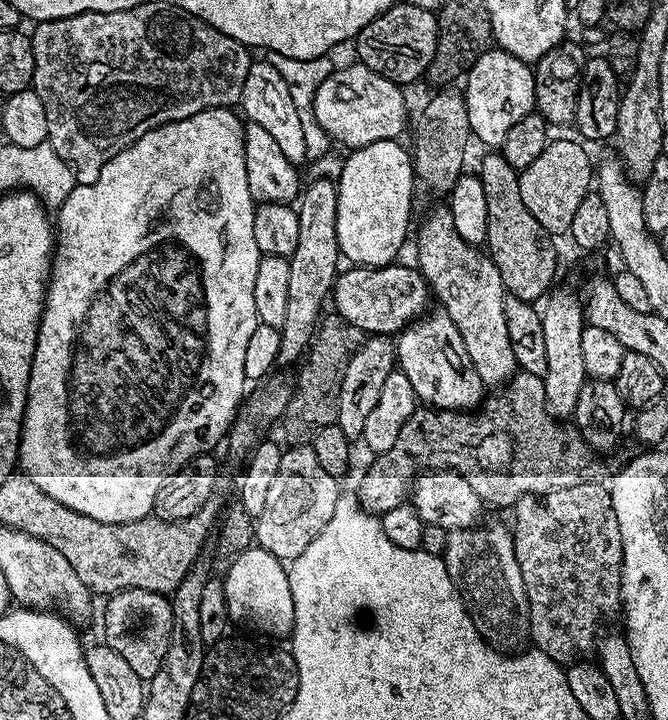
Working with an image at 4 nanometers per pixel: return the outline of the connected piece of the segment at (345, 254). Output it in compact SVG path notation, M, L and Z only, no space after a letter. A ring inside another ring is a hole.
M383 140L382 142L370 142L370 146L362 146L347 153L344 161L344 169L338 183L336 193L338 194L338 246L340 247L341 257L349 265L362 268L384 268L397 259L400 247L404 244L404 239L408 236L408 223L412 220L412 183L417 183L417 176L414 171L411 151L407 147L403 148L400 140Z

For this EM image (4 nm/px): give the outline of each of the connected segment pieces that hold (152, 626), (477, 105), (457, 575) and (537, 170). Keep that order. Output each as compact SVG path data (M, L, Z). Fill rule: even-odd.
M128 588L125 592L116 592L107 597L104 608L103 643L112 648L138 674L141 680L147 682L162 666L166 658L166 650L172 637L172 602L168 596L163 596L150 590Z
M499 50L483 52L478 58L478 62L474 62L474 66L468 69L466 73L468 85L463 85L462 88L466 110L468 111L468 127L475 139L477 136L482 143L489 144L487 146L489 149L499 149L500 144L506 138L506 133L510 131L510 126L514 126L514 122L518 122L527 112L535 109L536 99L534 98L532 73L533 69L529 65L522 63L518 58L514 58L510 53Z
M484 522L474 528L450 532L442 559L480 637L497 650L519 649L519 644L529 639L528 599L514 554L511 527L507 523Z
M549 139L546 150L542 150L542 154L538 154L538 158L520 172L522 202L526 202L526 210L530 210L534 218L538 218L538 226L542 226L553 238L560 238L560 235L570 232L574 214L577 213L582 198L586 198L594 188L594 160L592 164L587 150L583 148L585 145L580 144L575 144L572 140Z

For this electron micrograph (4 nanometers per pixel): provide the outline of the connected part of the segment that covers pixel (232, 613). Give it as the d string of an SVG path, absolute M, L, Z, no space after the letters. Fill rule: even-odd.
M253 546L247 548L242 555L236 557L227 565L228 573L222 576L224 582L224 593L226 594L226 606L228 607L228 619L256 632L265 632L268 636L291 637L294 626L294 598L290 594L290 582L288 581L288 568L279 560L274 558L264 548Z

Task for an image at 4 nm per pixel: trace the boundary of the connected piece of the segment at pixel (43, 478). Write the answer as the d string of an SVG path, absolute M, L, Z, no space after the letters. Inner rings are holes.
M211 108L202 110L190 118L182 118L178 122L170 122L142 134L138 142L126 146L114 158L110 158L102 166L102 174L94 178L94 182L89 184L77 184L75 190L62 202L62 206L54 216L54 244L52 253L52 270L50 279L46 285L44 293L44 312L40 315L40 325L38 326L38 338L34 346L34 358L30 366L30 382L28 383L28 397L24 407L24 421L20 431L20 455L18 457L19 471L28 476L42 494L48 494L54 498L54 502L60 502L70 510L78 514L86 514L86 518L98 518L98 522L134 522L143 516L153 515L158 498L158 490L162 490L165 480L174 473L179 472L189 460L212 450L216 443L223 441L227 437L232 421L236 419L237 411L245 399L244 383L246 377L246 350L252 347L252 335L258 323L256 311L254 310L254 278L258 274L258 262L260 261L260 251L258 242L254 242L254 214L256 208L250 194L250 186L246 186L246 154L244 153L244 125L245 121L232 108Z

